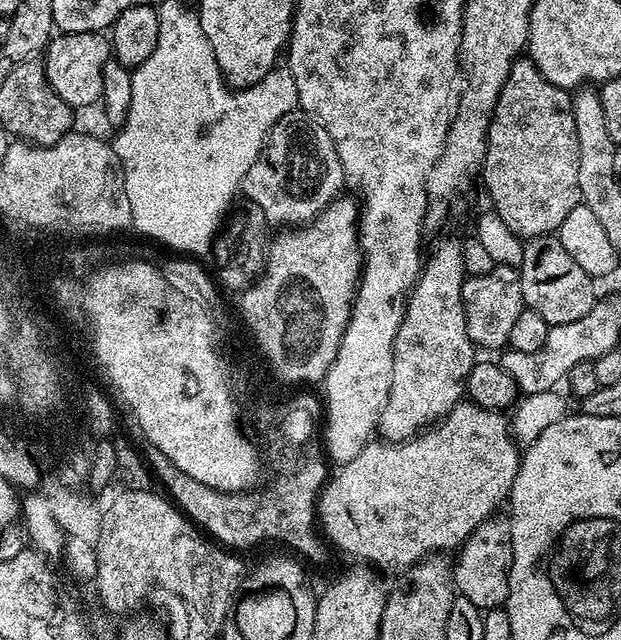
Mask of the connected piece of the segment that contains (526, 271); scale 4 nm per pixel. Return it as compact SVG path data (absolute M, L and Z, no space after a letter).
M549 234L524 240L524 253L518 271L524 307L546 318L550 326L578 322L578 318L590 314L596 305L598 293L592 285L595 284L593 277L588 276L586 270L582 270L582 266L570 258L570 254L566 254L559 235Z

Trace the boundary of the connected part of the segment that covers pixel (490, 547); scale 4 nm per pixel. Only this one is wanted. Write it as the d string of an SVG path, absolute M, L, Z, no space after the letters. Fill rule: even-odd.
M503 515L484 520L460 545L452 568L455 591L482 610L503 608L508 603L508 575L512 565L512 526Z

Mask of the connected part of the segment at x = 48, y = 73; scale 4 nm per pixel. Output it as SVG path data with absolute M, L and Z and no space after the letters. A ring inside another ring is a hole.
M99 32L53 35L42 57L45 78L49 85L74 110L99 101L104 95L102 78L104 63L110 58L110 40Z

